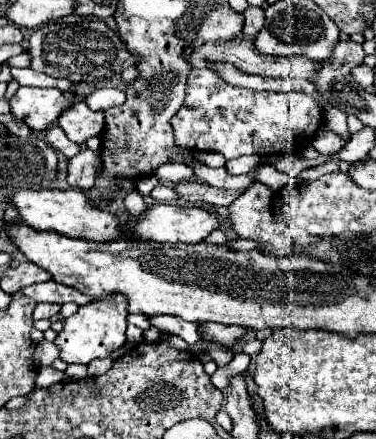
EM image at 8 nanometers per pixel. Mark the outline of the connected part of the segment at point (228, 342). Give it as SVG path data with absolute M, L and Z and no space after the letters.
M206 322L200 324L200 332L204 334L204 338L214 338L216 342L224 344L226 348L232 348L236 342L240 342L246 332L244 328L236 328L236 326L224 326L224 324L214 324L214 322Z

